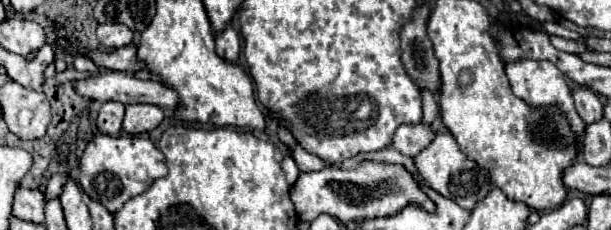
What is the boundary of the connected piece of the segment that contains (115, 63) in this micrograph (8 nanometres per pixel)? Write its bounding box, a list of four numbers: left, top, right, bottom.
[89,44,141,72]

